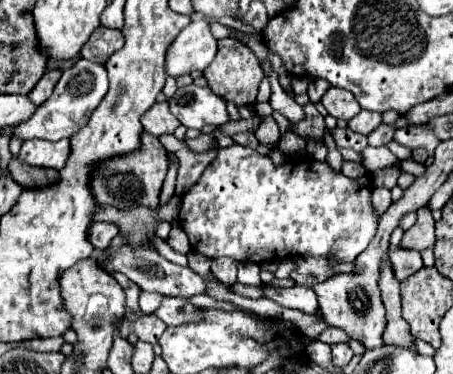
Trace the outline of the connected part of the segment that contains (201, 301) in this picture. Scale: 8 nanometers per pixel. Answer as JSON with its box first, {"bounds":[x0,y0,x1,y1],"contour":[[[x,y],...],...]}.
{"bounds":[188,294,236,310],"contour":[[[198,294],[198,296],[192,296],[188,298],[194,306],[208,306],[208,308],[222,308],[222,310],[236,310],[236,306],[232,304],[226,304],[226,302],[216,302],[212,298],[208,298],[206,294]]]}

